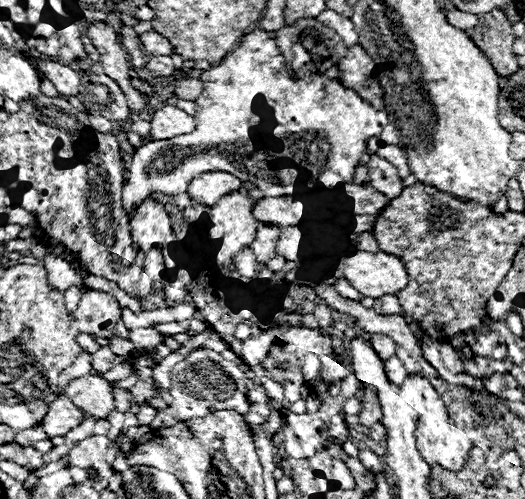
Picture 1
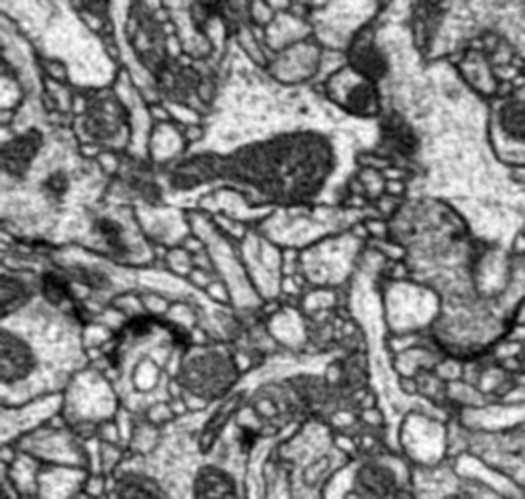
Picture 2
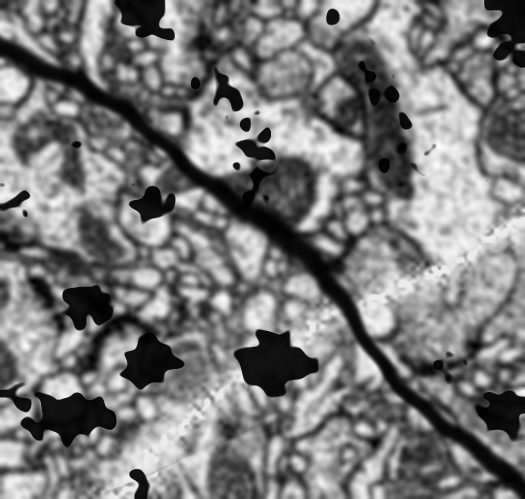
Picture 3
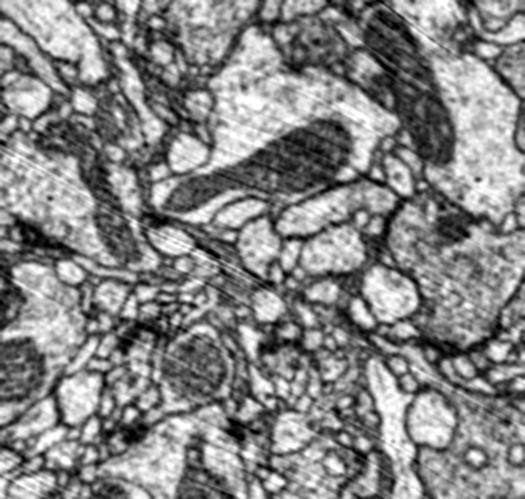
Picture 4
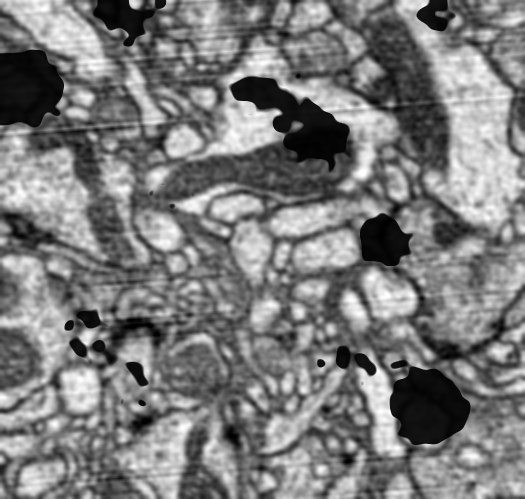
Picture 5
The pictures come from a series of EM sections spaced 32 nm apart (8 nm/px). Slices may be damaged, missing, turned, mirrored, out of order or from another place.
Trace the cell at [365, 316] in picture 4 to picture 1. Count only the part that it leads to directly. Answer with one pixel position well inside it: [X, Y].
[344, 288]

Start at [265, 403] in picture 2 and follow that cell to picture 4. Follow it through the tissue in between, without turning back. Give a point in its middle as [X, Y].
[248, 408]

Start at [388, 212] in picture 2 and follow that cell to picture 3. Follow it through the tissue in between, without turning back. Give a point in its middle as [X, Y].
[335, 228]

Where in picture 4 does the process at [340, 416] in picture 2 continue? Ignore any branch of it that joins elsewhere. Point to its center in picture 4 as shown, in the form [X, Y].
[331, 422]

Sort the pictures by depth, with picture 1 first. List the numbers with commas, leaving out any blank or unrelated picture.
1, 4, 5, 3, 2

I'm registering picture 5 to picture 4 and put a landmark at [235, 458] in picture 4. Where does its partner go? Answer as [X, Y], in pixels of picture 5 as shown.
[230, 457]

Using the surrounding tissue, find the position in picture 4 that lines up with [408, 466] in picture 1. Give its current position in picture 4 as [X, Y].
[398, 446]

